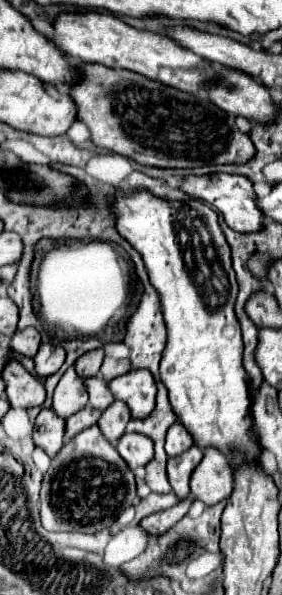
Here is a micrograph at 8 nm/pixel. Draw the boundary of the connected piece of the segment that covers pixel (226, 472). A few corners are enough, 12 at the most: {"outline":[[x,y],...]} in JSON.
{"outline":[[205,447],[191,495],[215,505],[231,495],[233,469],[219,449]]}

